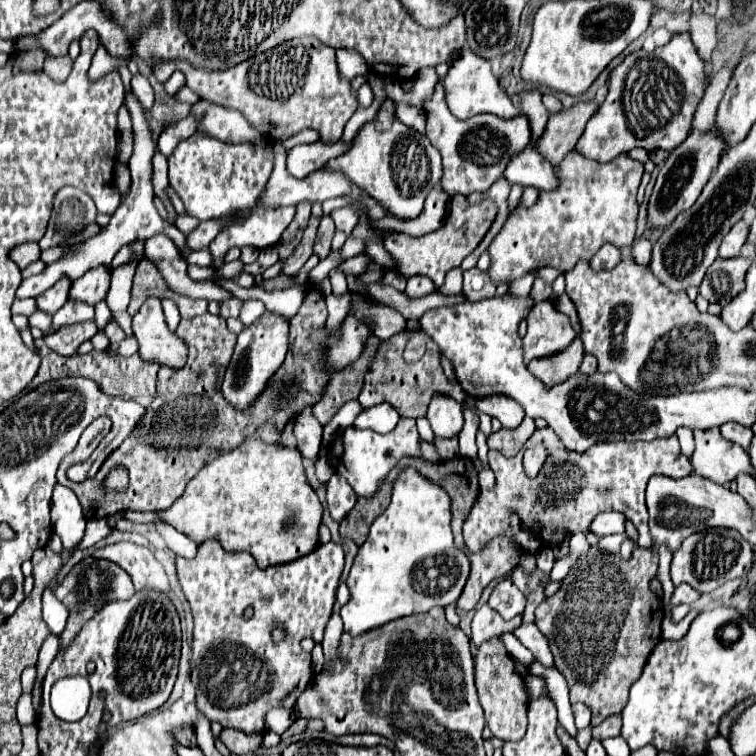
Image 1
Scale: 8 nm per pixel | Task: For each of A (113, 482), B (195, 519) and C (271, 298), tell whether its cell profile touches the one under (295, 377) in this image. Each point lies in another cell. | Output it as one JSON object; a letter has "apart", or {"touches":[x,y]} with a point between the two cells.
{"A":{"touches":[111,472]},"B":{"touches":[174,502]},"C":{"touches":[301,303]}}

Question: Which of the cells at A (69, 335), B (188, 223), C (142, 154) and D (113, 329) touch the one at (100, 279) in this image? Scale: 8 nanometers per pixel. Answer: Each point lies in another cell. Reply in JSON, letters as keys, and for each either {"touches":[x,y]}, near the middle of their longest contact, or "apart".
{"A":"apart","B":"apart","C":{"touches":[93,269]},"D":"apart"}

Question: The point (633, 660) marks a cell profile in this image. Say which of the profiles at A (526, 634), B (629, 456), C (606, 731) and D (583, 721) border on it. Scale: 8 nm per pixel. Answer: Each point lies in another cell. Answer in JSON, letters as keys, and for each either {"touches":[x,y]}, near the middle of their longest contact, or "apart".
{"A":{"touches":[546,641]},"B":{"touches":[645,548]},"C":{"touches":[606,718]},"D":{"touches":[588,707]}}

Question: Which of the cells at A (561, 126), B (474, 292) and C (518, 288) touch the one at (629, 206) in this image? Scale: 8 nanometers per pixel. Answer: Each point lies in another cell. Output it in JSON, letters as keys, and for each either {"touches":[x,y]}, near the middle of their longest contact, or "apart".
{"A":{"touches":[564,157]},"B":{"touches":[495,281]},"C":{"touches":[524,275]}}

